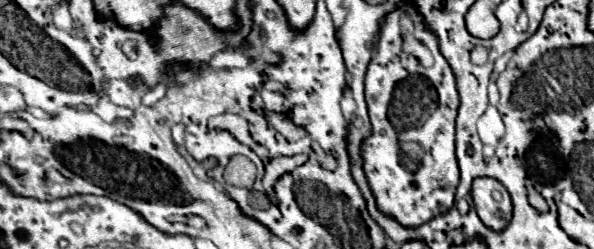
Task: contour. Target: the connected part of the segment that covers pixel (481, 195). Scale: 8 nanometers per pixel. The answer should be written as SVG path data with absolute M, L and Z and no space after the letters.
M476 178L472 184L472 198L480 220L488 228L502 232L512 220L512 202L508 190L498 180Z

